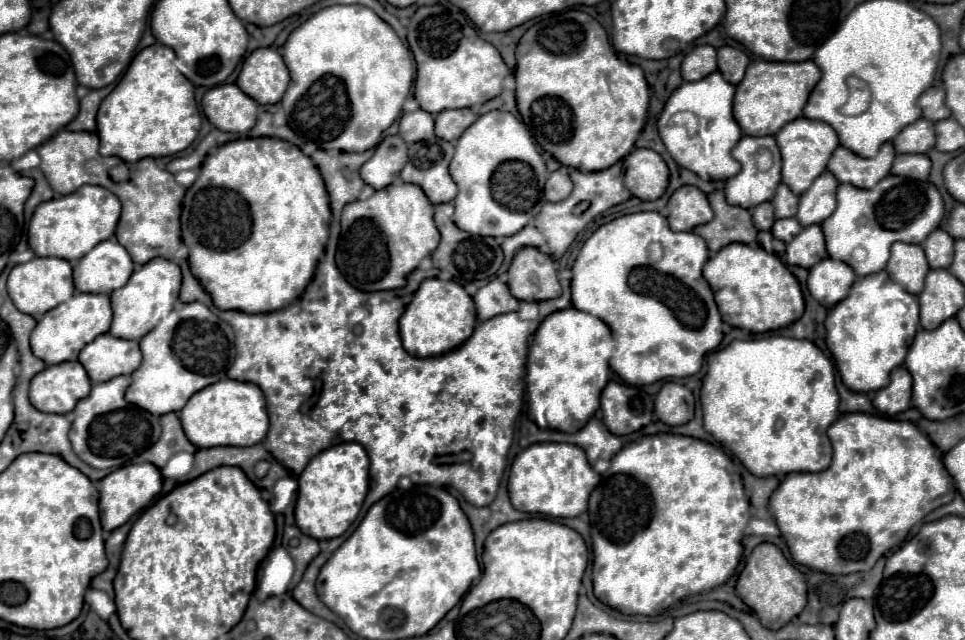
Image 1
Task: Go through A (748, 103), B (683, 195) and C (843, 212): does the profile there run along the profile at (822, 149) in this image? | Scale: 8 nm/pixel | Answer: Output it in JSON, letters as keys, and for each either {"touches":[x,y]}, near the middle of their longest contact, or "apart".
{"A":{"touches":[786,123]},"B":"apart","C":"apart"}

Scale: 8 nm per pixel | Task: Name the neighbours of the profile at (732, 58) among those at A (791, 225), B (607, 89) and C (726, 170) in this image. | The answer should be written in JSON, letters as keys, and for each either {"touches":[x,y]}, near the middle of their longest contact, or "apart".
{"A":"apart","B":"apart","C":{"touches":[725,78]}}

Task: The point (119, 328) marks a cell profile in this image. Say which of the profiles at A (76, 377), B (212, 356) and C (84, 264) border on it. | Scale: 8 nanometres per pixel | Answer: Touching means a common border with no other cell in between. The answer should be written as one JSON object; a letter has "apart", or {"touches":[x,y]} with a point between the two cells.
{"A":"apart","B":{"touches":[158,322]},"C":{"touches":[126,282]}}

